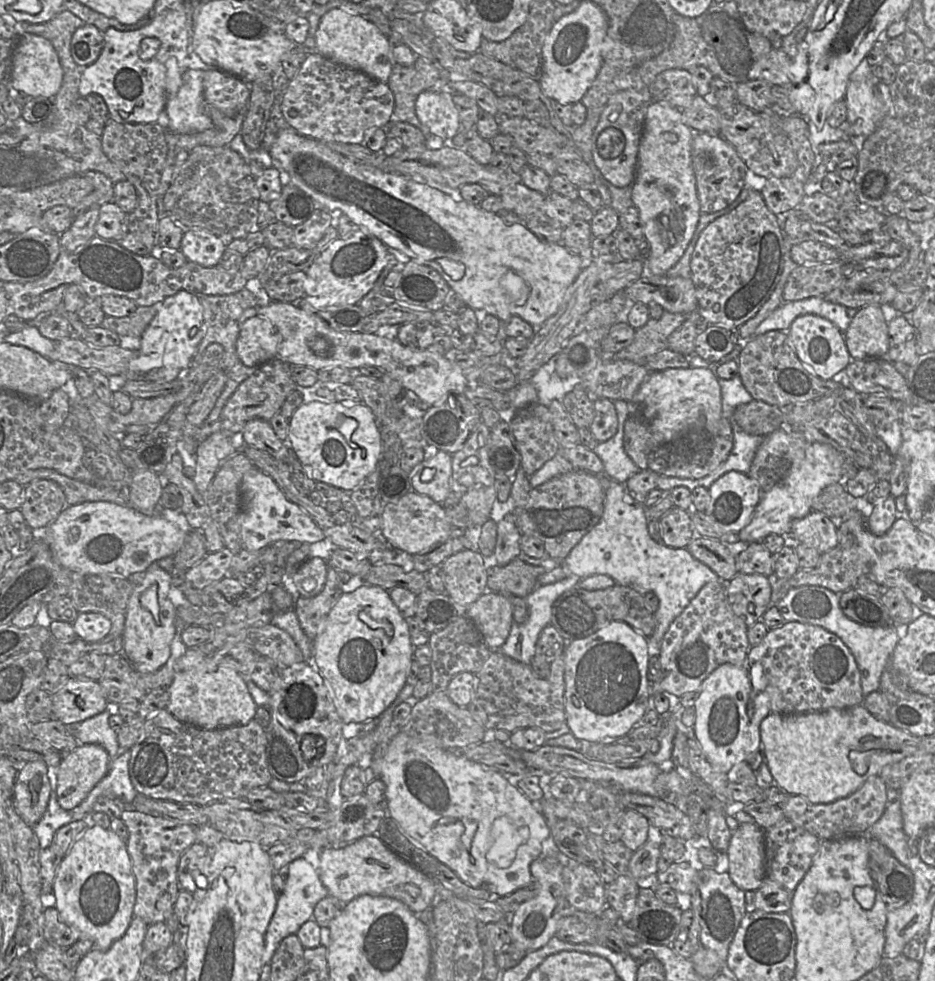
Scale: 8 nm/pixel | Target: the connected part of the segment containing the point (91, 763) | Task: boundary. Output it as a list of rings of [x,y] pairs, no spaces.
[[[78,743],[73,751],[61,760],[57,775],[57,801],[66,811],[79,806],[91,790],[106,776],[110,757],[108,752],[98,744]]]

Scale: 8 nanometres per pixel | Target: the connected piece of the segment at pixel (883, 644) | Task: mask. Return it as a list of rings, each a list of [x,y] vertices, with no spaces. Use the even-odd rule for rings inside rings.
[[[800,586],[790,589],[775,605],[785,622],[800,622],[820,626],[837,635],[853,654],[861,676],[863,697],[879,690],[880,679],[890,662],[901,637],[902,629],[896,625],[887,628],[866,627],[849,619],[842,611],[839,594],[820,586]]]

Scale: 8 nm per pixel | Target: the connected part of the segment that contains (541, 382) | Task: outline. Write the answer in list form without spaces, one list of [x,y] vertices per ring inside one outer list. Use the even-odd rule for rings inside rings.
[[[557,355],[544,364],[530,380],[537,391],[538,402],[546,407],[549,407],[553,400],[562,402],[575,387],[591,392],[581,378],[560,378],[555,371],[556,360]]]

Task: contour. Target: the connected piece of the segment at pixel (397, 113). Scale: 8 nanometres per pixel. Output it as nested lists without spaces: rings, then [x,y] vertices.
[[[420,56],[409,67],[394,63],[388,85],[394,95],[392,123],[406,122],[419,127],[425,134],[427,148],[436,150],[443,147],[444,141],[428,132],[415,110],[417,97],[423,91],[447,89],[441,84],[439,67]]]

